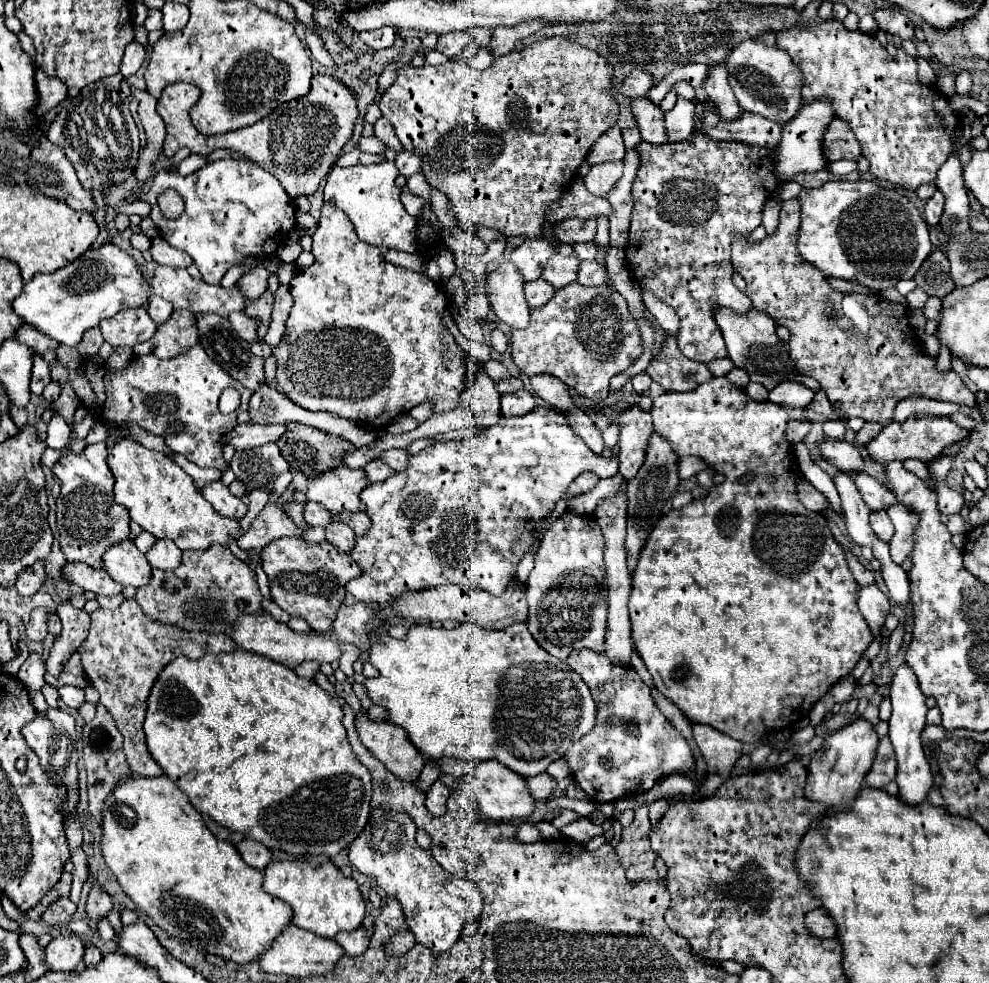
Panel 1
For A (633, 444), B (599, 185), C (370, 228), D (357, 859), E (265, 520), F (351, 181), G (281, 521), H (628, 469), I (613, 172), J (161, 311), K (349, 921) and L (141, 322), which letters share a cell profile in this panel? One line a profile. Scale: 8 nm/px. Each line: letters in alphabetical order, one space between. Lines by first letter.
A H
B I
C F
D
E G
J
K
L

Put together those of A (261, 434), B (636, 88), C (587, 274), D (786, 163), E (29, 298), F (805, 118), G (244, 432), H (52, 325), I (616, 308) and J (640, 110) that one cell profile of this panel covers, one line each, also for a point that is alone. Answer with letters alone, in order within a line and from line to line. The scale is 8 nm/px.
A G
B
C
D F
E H
I
J

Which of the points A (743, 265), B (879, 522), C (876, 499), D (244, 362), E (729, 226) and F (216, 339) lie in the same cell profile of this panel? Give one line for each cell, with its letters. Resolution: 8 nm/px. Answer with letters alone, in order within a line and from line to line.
A
B
C
D F
E

